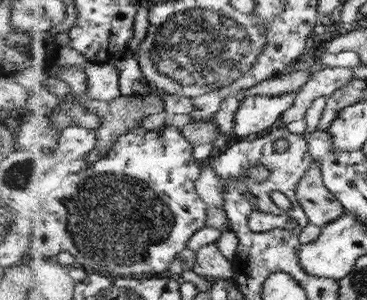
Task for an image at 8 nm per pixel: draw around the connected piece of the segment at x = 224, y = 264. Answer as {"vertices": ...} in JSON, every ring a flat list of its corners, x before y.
{"vertices":[[219,242,210,244,197,251,197,260,193,270,212,279,220,277,232,279,235,276,234,260,225,258,225,254,219,248]]}

